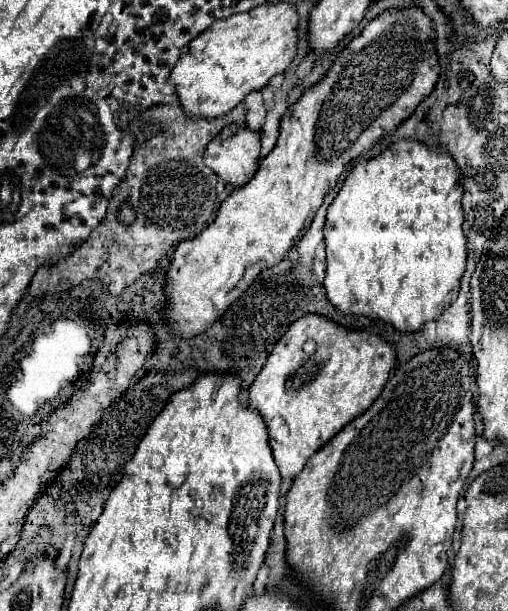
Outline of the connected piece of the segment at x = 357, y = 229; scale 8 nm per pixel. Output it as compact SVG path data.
M398 139L380 151L378 157L358 161L344 179L336 199L328 207L324 227L326 239L326 279L324 287L330 303L348 315L368 315L382 319L396 329L416 331L456 299L460 279L466 269L466 237L462 231L462 191L460 169L448 151L416 139Z

